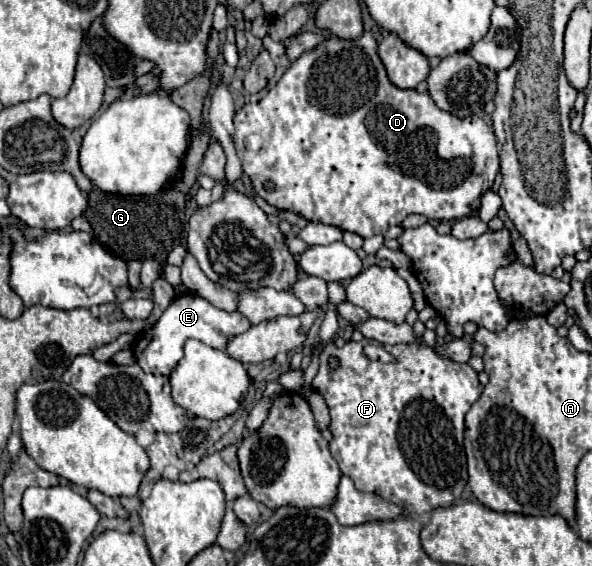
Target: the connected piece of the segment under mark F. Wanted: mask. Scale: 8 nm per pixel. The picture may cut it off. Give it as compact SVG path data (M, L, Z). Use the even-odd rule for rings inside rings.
M366 338L360 342L350 340L344 348L336 348L334 342L324 344L320 368L312 382L312 388L324 396L330 408L330 430L334 434L330 452L338 460L340 472L350 476L356 488L376 492L412 514L426 514L432 508L454 504L468 480L464 416L482 394L478 374L468 364L444 360L432 348L418 344L386 344L384 348L394 356L394 362L372 362L362 354L364 344L368 344ZM326 352L336 352L340 358L340 366L334 372L326 370Z

